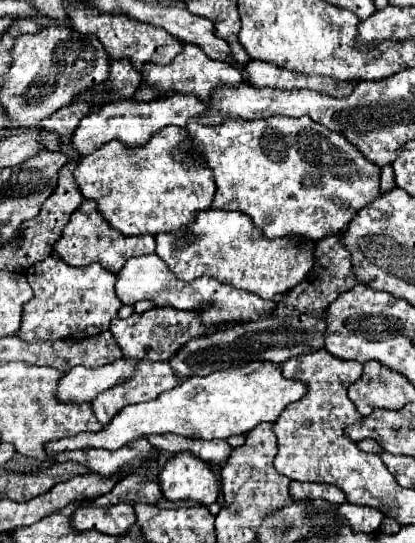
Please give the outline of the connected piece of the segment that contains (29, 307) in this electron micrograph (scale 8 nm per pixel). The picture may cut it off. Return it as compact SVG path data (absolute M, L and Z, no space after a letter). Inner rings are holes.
M56 256L30 266L26 278L34 290L34 296L24 304L24 318L18 336L22 340L82 340L96 336L110 328L110 320L118 316L122 302L114 292L116 276L102 268L98 262L88 266L70 266Z

